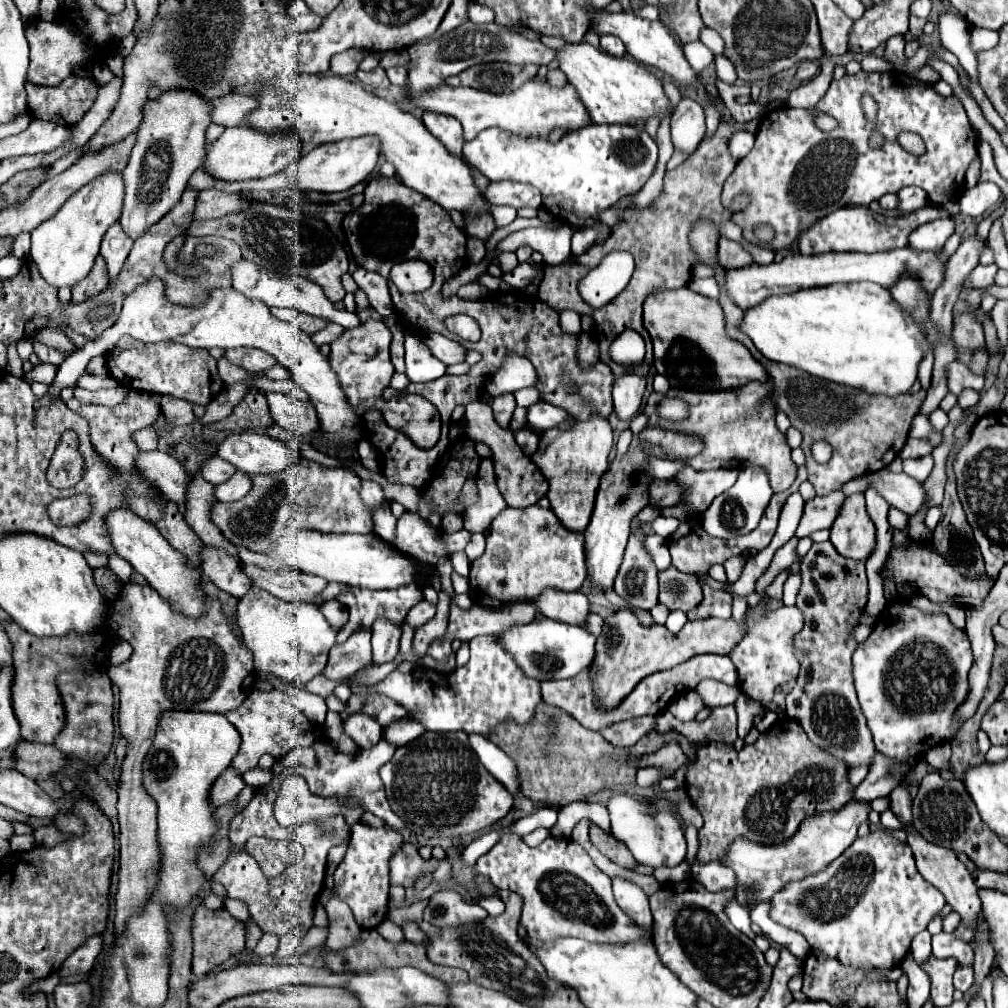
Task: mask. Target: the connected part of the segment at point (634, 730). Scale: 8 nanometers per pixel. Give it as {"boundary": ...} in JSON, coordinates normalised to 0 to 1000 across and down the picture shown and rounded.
{"boundary":[[[638,711],[638,713],[622,713],[616,717],[608,717],[594,727],[608,739],[608,741],[628,741],[638,729],[642,729],[650,719],[650,711]]]}

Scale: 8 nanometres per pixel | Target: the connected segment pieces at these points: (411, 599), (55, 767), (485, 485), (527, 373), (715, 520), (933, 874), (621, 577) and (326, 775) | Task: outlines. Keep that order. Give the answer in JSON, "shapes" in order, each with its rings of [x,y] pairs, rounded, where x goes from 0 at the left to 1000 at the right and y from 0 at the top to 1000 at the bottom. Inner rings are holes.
{"shapes":[[[[406,578],[406,580],[400,580],[396,584],[374,584],[374,586],[368,586],[368,584],[358,584],[358,582],[346,582],[344,586],[336,588],[334,590],[334,596],[340,598],[340,601],[346,608],[345,617],[340,621],[334,630],[334,638],[340,638],[354,622],[368,622],[370,620],[370,614],[382,610],[384,614],[390,614],[392,618],[400,618],[404,606],[414,600],[416,596],[420,594],[420,588],[414,580]]],[[[19,735],[13,747],[13,757],[19,767],[35,775],[43,775],[63,761],[64,749],[61,749],[55,739]]],[[[479,455],[477,465],[479,475],[473,475],[475,495],[469,499],[469,527],[481,527],[481,523],[485,523],[485,519],[501,505],[501,497],[497,495],[497,489],[491,481],[489,457]]],[[[507,350],[501,354],[495,370],[491,370],[483,380],[483,390],[489,396],[497,390],[509,390],[519,384],[529,384],[531,378],[533,378],[533,372],[529,362],[521,354]]],[[[745,463],[745,465],[733,467],[731,481],[727,481],[721,489],[709,493],[707,499],[701,503],[701,507],[697,509],[697,525],[707,533],[741,531],[751,523],[755,511],[759,509],[759,505],[763,501],[765,491],[767,491],[767,485],[763,481],[759,467],[755,467],[755,463]],[[739,499],[741,499],[741,503],[739,503]]],[[[900,828],[900,836],[906,842],[906,848],[908,848],[908,854],[910,854],[910,864],[916,868],[916,872],[922,874],[924,878],[928,878],[936,886],[939,898],[943,898],[945,904],[953,908],[953,914],[957,916],[957,920],[961,920],[965,924],[963,938],[965,939],[975,938],[977,932],[979,932],[977,930],[979,928],[979,916],[977,916],[977,912],[973,908],[973,892],[969,888],[969,878],[967,878],[963,866],[959,864],[959,860],[949,852],[945,842],[926,838],[926,836],[918,834],[912,828]]],[[[636,525],[626,527],[618,561],[610,572],[610,586],[626,602],[644,606],[652,600],[652,564],[644,551],[640,551],[636,533],[640,533]]],[[[378,733],[374,739],[366,741],[366,743],[354,743],[352,749],[340,749],[340,747],[326,747],[318,741],[318,791],[350,791],[350,781],[354,781],[354,789],[350,791],[350,795],[358,797],[364,805],[368,805],[370,809],[376,809],[376,813],[382,814],[382,818],[386,818],[388,822],[400,822],[402,816],[398,816],[398,813],[386,803],[382,785],[380,785],[380,777],[376,771],[376,761],[380,757],[384,757],[390,747],[394,745],[392,739],[384,737],[382,733]]]]}

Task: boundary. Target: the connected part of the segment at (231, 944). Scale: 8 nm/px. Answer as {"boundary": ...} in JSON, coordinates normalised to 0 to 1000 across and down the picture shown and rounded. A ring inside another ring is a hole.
{"boundary":[[[197,898],[191,910],[191,967],[199,969],[219,957],[223,951],[239,945],[243,941],[243,918],[229,910],[223,902],[207,904],[203,898]]]}

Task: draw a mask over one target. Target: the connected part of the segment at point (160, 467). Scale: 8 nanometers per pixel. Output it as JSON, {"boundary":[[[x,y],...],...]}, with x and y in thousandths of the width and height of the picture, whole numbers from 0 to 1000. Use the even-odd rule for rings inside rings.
{"boundary":[[[158,445],[146,447],[136,453],[136,465],[148,479],[152,479],[162,491],[166,491],[168,497],[172,499],[186,497],[188,475],[184,463],[174,453]]]}

